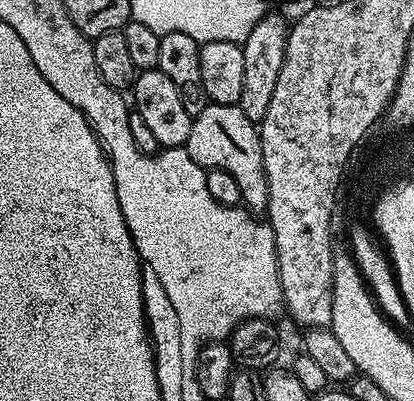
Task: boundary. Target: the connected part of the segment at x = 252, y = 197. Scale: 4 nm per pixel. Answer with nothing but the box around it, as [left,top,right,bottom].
[186,102,269,214]

